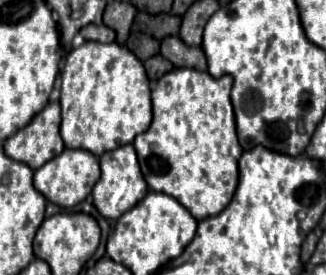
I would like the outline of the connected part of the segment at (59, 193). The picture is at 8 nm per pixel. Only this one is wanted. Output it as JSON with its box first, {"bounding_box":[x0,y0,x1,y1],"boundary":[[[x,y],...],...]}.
{"bounding_box":[34,148,100,208],"boundary":[[[66,148],[62,154],[48,160],[44,166],[40,166],[34,172],[34,186],[38,192],[42,192],[54,204],[64,206],[64,208],[72,208],[92,192],[98,178],[100,178],[100,164],[92,152],[78,150],[78,148],[76,150]]]}

